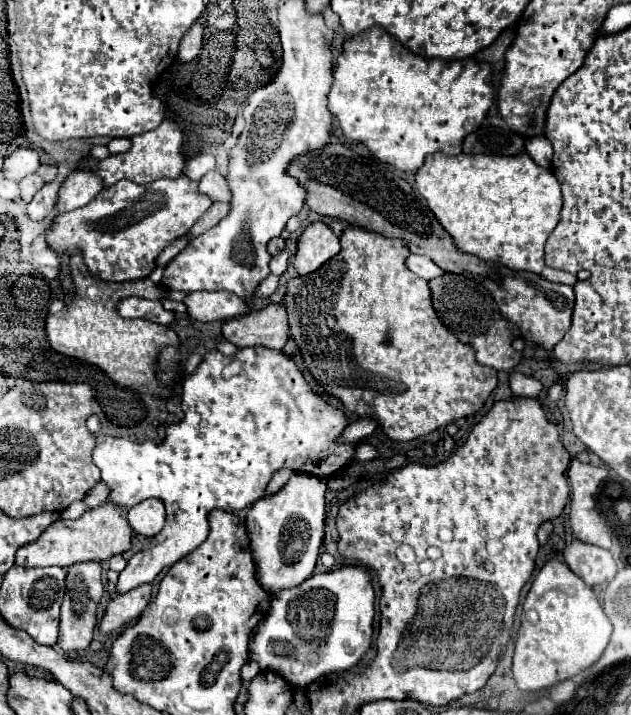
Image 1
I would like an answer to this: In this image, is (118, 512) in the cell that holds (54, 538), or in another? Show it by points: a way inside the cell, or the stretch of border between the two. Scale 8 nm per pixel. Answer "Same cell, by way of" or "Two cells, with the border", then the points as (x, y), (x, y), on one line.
Same cell, by way of (64, 538)

